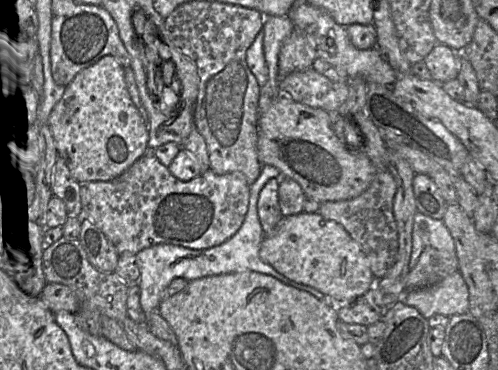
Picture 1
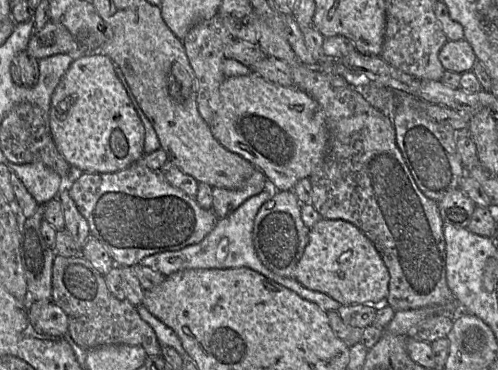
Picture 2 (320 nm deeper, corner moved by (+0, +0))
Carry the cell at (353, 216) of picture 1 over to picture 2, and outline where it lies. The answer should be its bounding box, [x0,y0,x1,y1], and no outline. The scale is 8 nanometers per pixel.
[258,16,458,318]

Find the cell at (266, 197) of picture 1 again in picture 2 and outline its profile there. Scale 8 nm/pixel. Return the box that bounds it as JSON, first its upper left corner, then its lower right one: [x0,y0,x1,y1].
[253,191,310,278]

